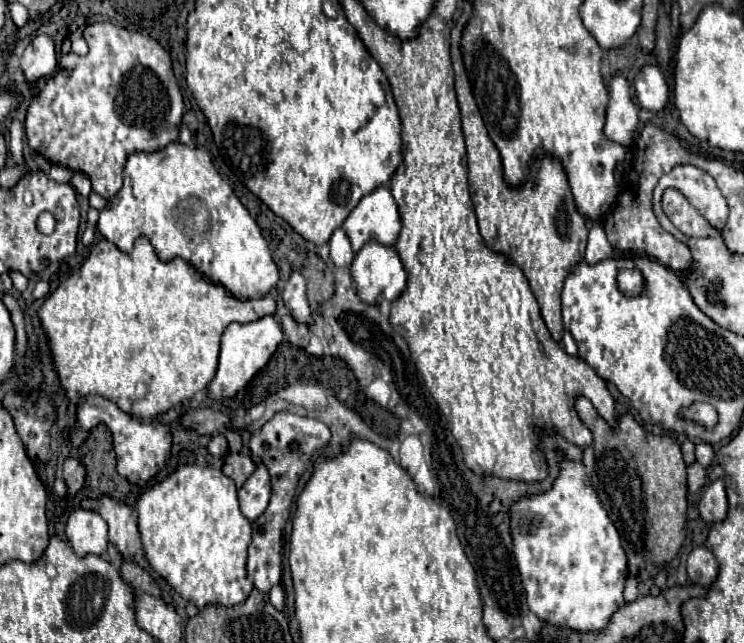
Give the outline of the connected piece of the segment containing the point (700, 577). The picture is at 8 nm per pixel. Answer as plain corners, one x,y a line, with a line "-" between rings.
696,547
688,555
688,577
692,583
710,587
718,577
718,561
706,547

